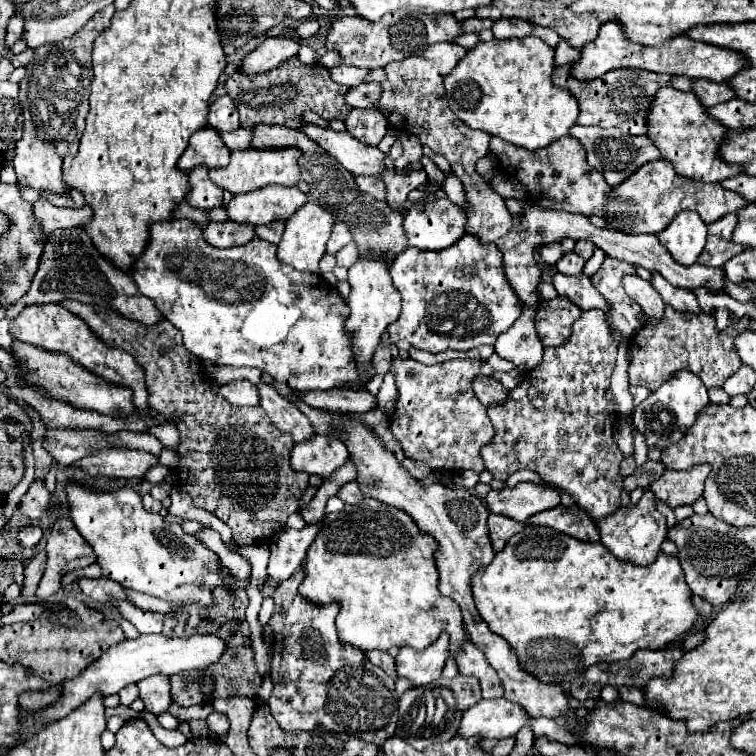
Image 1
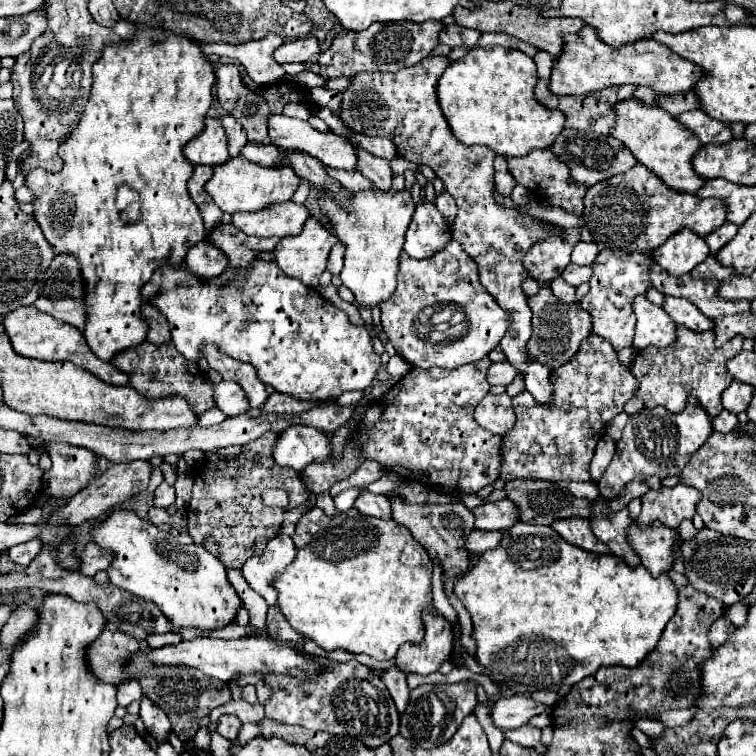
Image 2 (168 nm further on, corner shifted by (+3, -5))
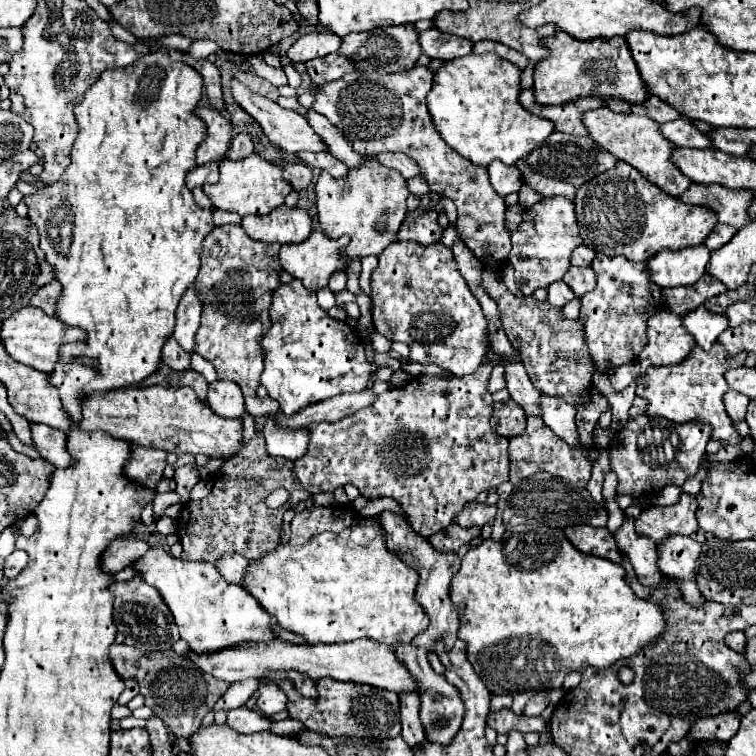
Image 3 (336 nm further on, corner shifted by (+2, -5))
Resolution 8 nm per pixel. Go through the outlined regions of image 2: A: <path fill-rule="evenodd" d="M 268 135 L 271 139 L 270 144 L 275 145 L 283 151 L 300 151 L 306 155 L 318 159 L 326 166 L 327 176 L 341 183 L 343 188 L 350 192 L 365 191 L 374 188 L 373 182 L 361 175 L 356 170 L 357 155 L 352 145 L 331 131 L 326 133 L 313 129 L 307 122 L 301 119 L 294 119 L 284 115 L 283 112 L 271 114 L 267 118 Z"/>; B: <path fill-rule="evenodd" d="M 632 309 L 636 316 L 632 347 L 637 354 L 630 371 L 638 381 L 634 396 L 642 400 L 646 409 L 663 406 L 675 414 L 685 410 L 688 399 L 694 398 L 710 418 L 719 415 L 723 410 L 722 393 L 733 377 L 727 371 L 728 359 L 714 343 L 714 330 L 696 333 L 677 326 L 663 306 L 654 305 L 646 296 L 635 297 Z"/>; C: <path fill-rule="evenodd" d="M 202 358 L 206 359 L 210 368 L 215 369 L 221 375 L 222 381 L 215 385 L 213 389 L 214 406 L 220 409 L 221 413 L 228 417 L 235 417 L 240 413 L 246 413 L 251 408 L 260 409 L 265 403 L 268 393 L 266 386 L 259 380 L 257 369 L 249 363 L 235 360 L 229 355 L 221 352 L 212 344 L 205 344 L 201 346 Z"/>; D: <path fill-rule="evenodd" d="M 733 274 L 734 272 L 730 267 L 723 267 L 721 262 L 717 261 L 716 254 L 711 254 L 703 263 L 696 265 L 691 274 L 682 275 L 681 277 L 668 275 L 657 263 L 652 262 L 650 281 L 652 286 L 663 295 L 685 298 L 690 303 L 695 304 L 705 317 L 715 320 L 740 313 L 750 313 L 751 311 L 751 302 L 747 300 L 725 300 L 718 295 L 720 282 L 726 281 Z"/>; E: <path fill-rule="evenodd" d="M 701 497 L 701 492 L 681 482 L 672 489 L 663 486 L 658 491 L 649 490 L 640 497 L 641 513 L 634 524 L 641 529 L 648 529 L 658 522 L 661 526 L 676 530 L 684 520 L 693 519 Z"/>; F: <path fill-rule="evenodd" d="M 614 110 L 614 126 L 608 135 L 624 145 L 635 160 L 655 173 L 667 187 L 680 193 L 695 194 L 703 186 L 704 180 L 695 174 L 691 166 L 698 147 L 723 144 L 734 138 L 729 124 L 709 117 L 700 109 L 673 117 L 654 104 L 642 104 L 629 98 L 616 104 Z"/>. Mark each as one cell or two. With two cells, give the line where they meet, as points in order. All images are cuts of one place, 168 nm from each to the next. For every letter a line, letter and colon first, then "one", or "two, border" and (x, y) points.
A: two, border (326, 167), (341, 168), (355, 170)
B: two, border (678, 326), (675, 330), (676, 339), (670, 346), (648, 346), (637, 353)
C: two, border (222, 380), (230, 379), (236, 382), (244, 392), (250, 406)
D: two, border (691, 274), (696, 279), (716, 279), (719, 282)
E: one
F: two, border (674, 118), (694, 134), (702, 144)

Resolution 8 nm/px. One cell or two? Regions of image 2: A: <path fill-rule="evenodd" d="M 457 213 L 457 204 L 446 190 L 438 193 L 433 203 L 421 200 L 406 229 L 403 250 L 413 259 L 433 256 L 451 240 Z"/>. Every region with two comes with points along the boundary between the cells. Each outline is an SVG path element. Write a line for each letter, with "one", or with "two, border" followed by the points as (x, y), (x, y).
A: two, border (434, 202), (437, 210), (446, 220), (450, 233)

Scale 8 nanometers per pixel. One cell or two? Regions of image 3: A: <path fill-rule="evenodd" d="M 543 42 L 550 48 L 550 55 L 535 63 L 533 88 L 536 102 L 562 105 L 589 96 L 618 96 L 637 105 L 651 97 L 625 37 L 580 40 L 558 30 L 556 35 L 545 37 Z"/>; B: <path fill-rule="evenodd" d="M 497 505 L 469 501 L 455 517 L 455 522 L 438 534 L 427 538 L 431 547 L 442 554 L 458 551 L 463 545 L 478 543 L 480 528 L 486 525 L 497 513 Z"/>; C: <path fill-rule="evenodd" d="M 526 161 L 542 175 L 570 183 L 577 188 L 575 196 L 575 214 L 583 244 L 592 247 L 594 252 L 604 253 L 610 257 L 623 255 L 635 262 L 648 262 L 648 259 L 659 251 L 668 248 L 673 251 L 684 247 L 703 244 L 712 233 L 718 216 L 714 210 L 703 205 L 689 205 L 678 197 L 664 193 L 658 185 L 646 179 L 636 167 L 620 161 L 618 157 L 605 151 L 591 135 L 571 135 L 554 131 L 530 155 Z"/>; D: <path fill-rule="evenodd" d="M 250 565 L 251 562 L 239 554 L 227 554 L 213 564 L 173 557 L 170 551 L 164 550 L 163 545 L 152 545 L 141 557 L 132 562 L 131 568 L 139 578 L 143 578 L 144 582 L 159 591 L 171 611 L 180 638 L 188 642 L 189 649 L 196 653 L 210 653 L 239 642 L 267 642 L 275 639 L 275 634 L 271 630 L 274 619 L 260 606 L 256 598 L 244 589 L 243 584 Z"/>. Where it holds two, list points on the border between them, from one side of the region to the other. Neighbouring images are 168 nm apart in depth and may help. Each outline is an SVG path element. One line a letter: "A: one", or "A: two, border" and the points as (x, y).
A: one
B: two, border (454, 522), (462, 526), (477, 525), (480, 527)
C: two, border (619, 160), (612, 168), (601, 172), (577, 188)
D: two, border (215, 564), (214, 566), (227, 580), (242, 586)

